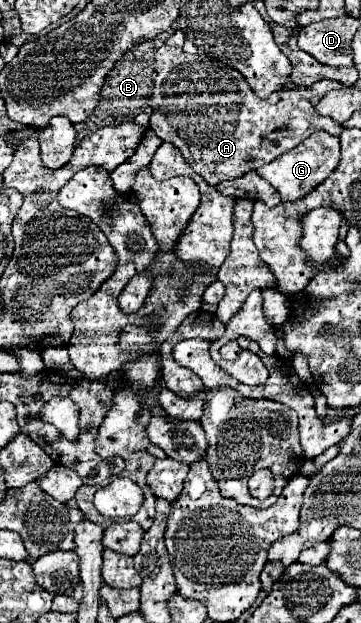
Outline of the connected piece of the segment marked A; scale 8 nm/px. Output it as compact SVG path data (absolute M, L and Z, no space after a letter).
M176 30L164 46L156 52L156 64L174 64L174 74L160 80L160 84L154 88L154 94L150 96L148 106L152 108L152 120L150 128L156 132L156 136L164 142L172 142L188 166L200 174L208 186L216 188L220 182L228 178L240 178L240 174L246 174L252 168L260 168L280 154L292 150L302 140L306 140L310 134L318 130L326 130L334 136L338 136L344 127L332 118L322 116L316 112L316 108L302 98L300 90L278 90L270 98L260 100L254 96L254 92L248 88L244 76L224 64L216 64L216 60L206 56L192 56L182 50L184 34L182 30Z

